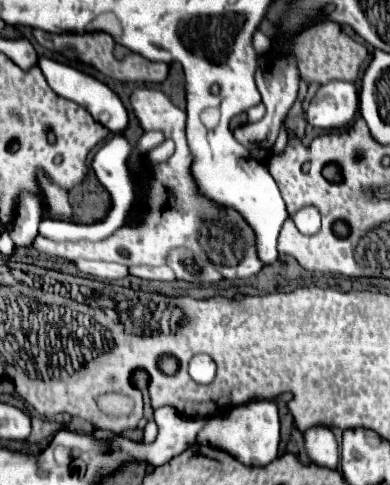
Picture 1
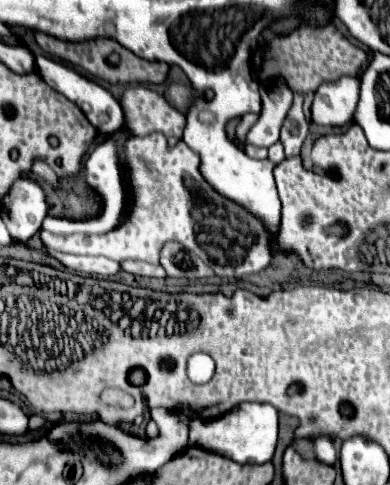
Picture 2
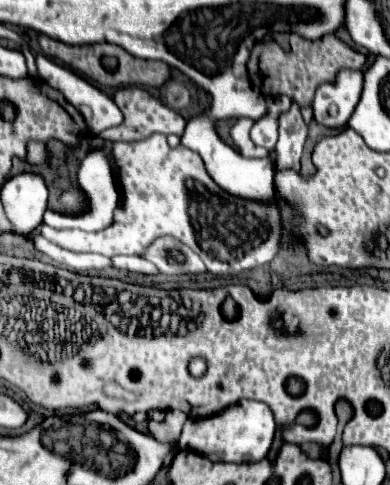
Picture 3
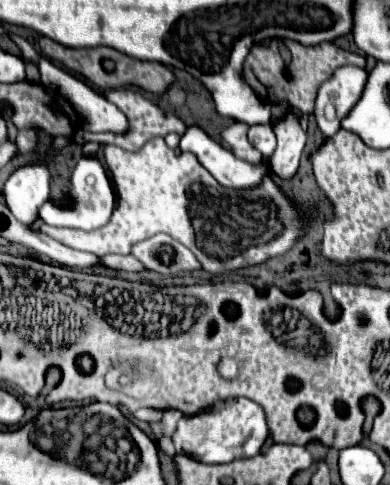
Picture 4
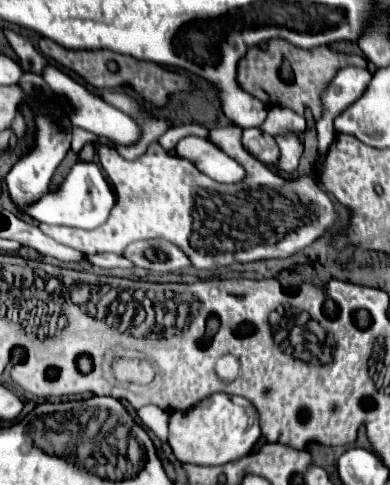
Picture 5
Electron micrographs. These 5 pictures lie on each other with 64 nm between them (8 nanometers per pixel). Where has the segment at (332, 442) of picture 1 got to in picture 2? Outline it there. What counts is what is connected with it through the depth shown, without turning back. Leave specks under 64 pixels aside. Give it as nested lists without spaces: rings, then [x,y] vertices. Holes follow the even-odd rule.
[[[314,436],[312,438],[312,444],[314,444],[314,454],[316,454],[316,460],[328,464],[328,466],[334,466],[338,456],[336,456],[336,448],[332,444],[332,438],[330,436]]]

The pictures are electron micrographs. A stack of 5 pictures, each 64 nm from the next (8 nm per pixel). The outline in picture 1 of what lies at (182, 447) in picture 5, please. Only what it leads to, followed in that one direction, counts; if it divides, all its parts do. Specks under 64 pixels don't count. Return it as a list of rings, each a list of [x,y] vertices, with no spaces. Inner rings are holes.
[[[270,400],[240,404],[234,408],[234,412],[226,412],[222,416],[208,420],[204,432],[198,438],[198,444],[220,448],[246,466],[268,466],[278,456],[278,442],[280,442],[278,408]]]

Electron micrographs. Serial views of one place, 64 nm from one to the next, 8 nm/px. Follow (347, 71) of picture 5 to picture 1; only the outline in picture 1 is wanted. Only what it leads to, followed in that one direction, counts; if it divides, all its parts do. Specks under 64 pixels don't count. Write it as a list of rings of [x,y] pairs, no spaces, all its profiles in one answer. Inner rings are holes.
[[[328,82],[318,88],[306,110],[306,122],[314,128],[344,128],[358,110],[358,92],[350,82]]]

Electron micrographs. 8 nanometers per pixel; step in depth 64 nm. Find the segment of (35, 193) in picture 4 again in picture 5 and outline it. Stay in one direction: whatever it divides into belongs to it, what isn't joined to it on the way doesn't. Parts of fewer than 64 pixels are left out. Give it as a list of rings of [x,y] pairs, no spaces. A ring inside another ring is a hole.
[[[36,116],[36,126],[38,126],[38,138],[36,138],[34,150],[28,156],[20,158],[14,164],[14,168],[10,170],[10,174],[6,176],[6,188],[8,188],[10,200],[18,212],[24,212],[26,206],[34,204],[36,200],[40,200],[48,192],[50,178],[52,178],[54,170],[58,168],[58,164],[62,162],[66,152],[70,150],[70,132],[72,132],[70,120],[62,120],[60,126],[54,126],[50,120]]]

